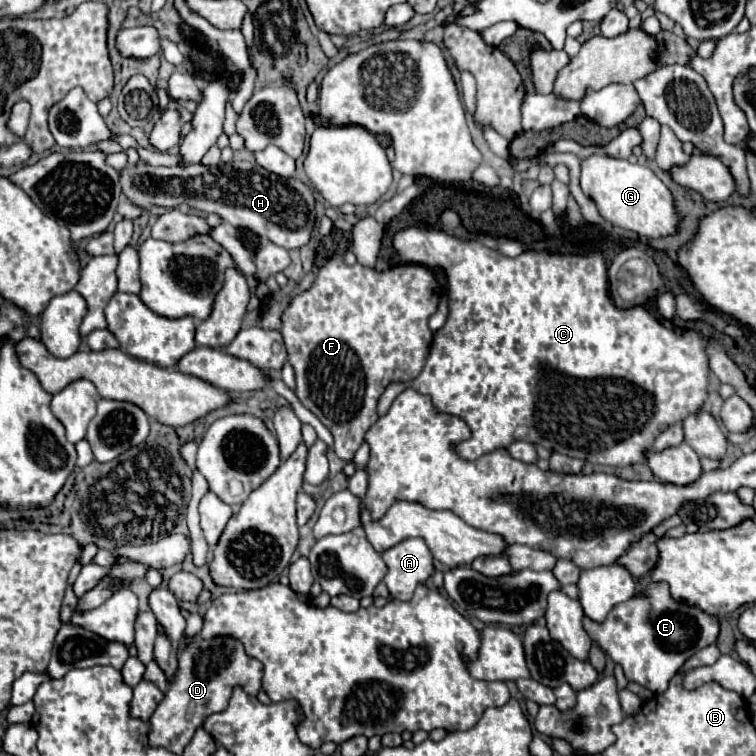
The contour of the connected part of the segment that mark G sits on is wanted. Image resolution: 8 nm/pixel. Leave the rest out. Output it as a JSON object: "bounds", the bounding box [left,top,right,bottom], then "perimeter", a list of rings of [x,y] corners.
{"bounds":[581,154,681,238],"perimeter":[[[593,154],[581,162],[581,188],[583,194],[595,202],[601,218],[623,230],[647,238],[665,238],[679,230],[681,216],[675,210],[673,194],[647,166]]]}

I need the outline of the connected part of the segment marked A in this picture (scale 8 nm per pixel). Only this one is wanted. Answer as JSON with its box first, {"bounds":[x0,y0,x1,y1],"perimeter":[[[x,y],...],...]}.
{"bounds":[383,538,433,600],"perimeter":[[[409,538],[383,552],[389,568],[383,578],[389,594],[397,600],[411,600],[415,588],[433,574],[433,556],[427,544],[419,538]]]}

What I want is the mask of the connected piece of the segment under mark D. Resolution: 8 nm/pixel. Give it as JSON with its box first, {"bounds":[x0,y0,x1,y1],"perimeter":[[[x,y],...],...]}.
{"bounds":[149,636,263,754],"perimeter":[[[215,636],[211,640],[195,638],[179,654],[179,666],[175,670],[175,680],[171,680],[169,690],[163,702],[157,706],[151,716],[151,734],[149,744],[167,748],[173,754],[181,754],[189,744],[197,728],[203,726],[203,720],[215,712],[223,712],[231,698],[235,686],[241,686],[247,694],[257,696],[261,690],[263,664],[247,656],[243,644],[231,636]]]}

